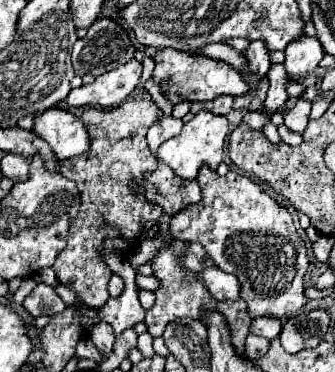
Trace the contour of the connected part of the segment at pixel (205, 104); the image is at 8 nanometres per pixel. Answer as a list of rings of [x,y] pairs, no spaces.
[[[221,95],[221,97],[215,97],[211,101],[195,101],[191,105],[191,111],[199,113],[201,109],[209,109],[215,115],[227,115],[231,111],[231,107],[233,107],[233,97],[231,95]]]

